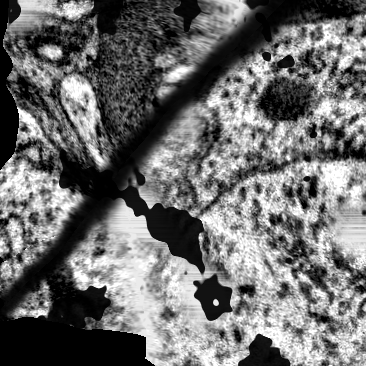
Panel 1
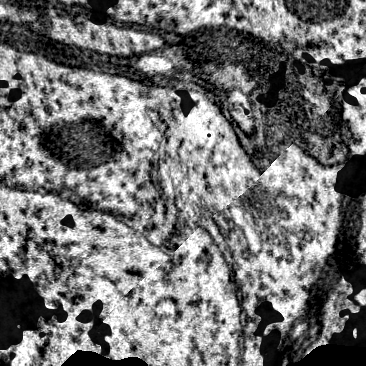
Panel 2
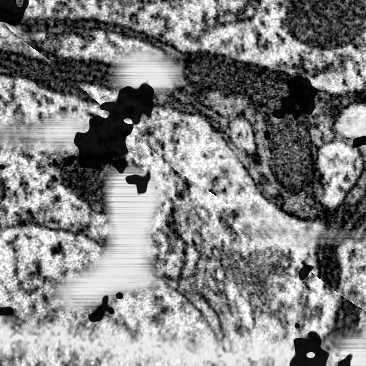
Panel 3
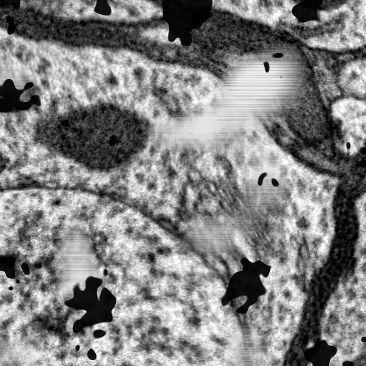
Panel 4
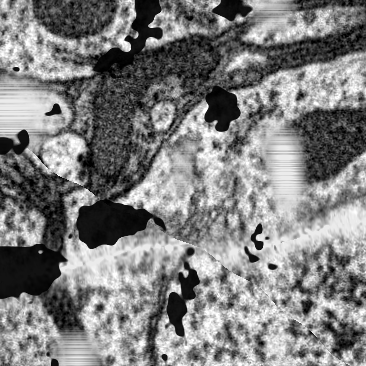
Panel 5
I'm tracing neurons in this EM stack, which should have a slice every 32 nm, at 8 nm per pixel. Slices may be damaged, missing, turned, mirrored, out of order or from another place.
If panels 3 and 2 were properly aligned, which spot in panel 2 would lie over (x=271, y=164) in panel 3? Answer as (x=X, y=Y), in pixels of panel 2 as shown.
(x=266, y=136)

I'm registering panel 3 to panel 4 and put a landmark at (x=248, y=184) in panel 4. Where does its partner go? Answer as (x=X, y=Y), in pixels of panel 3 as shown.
(x=251, y=249)

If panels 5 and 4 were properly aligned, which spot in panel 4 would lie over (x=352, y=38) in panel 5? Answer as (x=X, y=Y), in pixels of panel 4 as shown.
(x=45, y=23)

